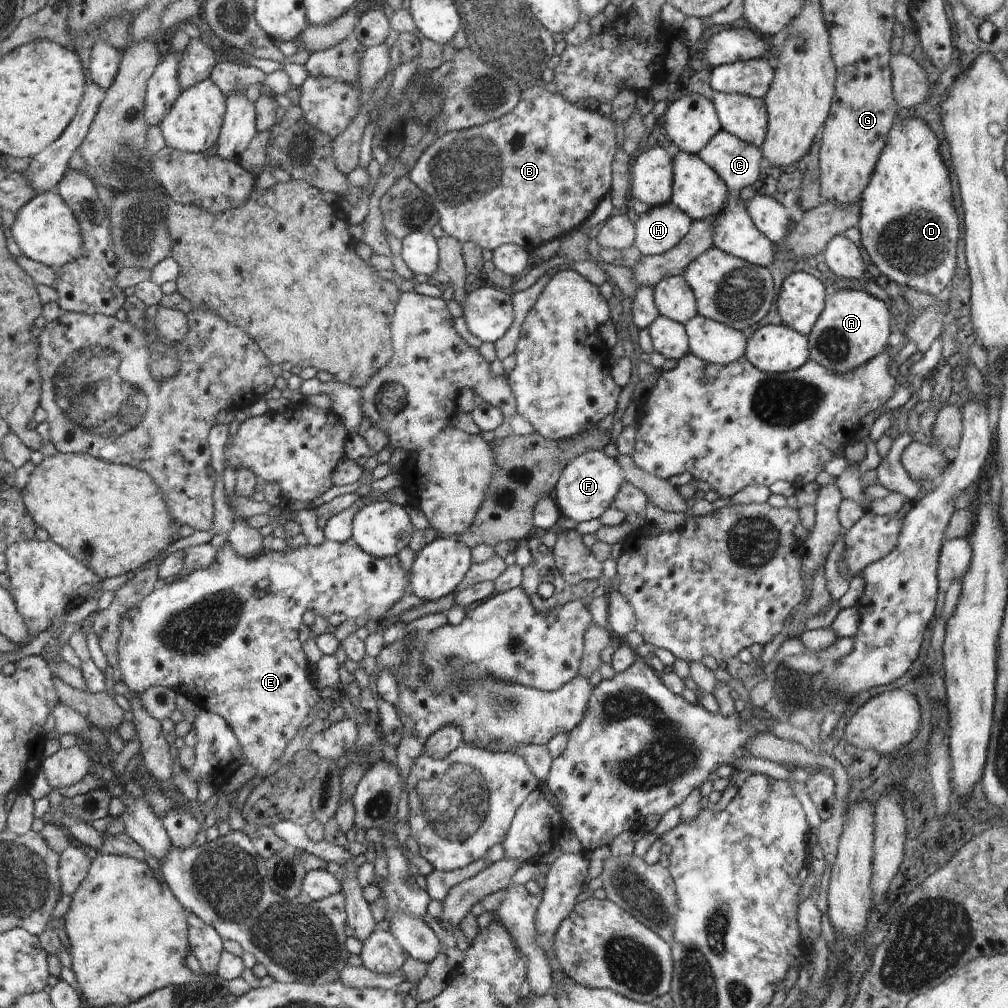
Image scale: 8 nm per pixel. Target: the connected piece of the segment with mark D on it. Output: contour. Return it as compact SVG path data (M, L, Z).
M906 117L895 121L868 186L861 194L859 230L861 245L868 252L872 263L888 280L942 298L956 268L960 224L959 210L955 210L952 204L950 171L939 152L939 144L936 133L920 118Z

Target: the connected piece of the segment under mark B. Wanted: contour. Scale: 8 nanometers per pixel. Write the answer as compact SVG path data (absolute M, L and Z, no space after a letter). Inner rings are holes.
M535 83L522 89L517 105L507 115L461 131L444 132L422 153L407 176L429 196L429 200L438 212L440 228L444 230L444 234L459 240L462 245L474 243L482 250L493 251L505 244L515 244L531 254L535 248L544 243L560 239L576 230L596 210L600 200L611 192L612 163L617 150L613 118L605 118L598 110L584 108L577 103L569 103L562 95L550 93L546 91L543 84Z

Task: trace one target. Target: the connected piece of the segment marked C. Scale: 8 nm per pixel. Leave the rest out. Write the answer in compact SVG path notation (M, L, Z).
M724 130L713 136L697 155L715 170L731 194L752 186L759 179L764 159L760 148Z

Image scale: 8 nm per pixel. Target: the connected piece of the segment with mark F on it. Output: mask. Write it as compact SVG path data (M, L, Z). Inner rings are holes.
M587 450L566 465L551 497L560 509L562 518L572 518L578 523L591 521L599 519L611 506L624 481L622 467L614 457L606 455L604 451Z

